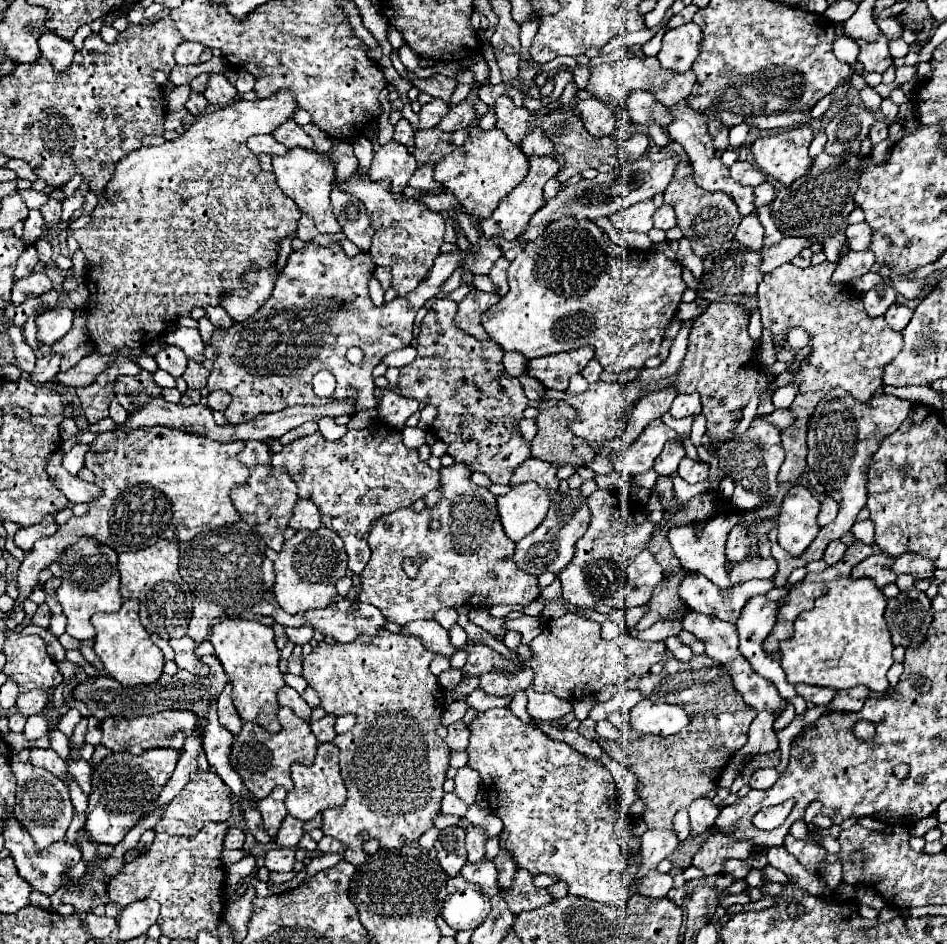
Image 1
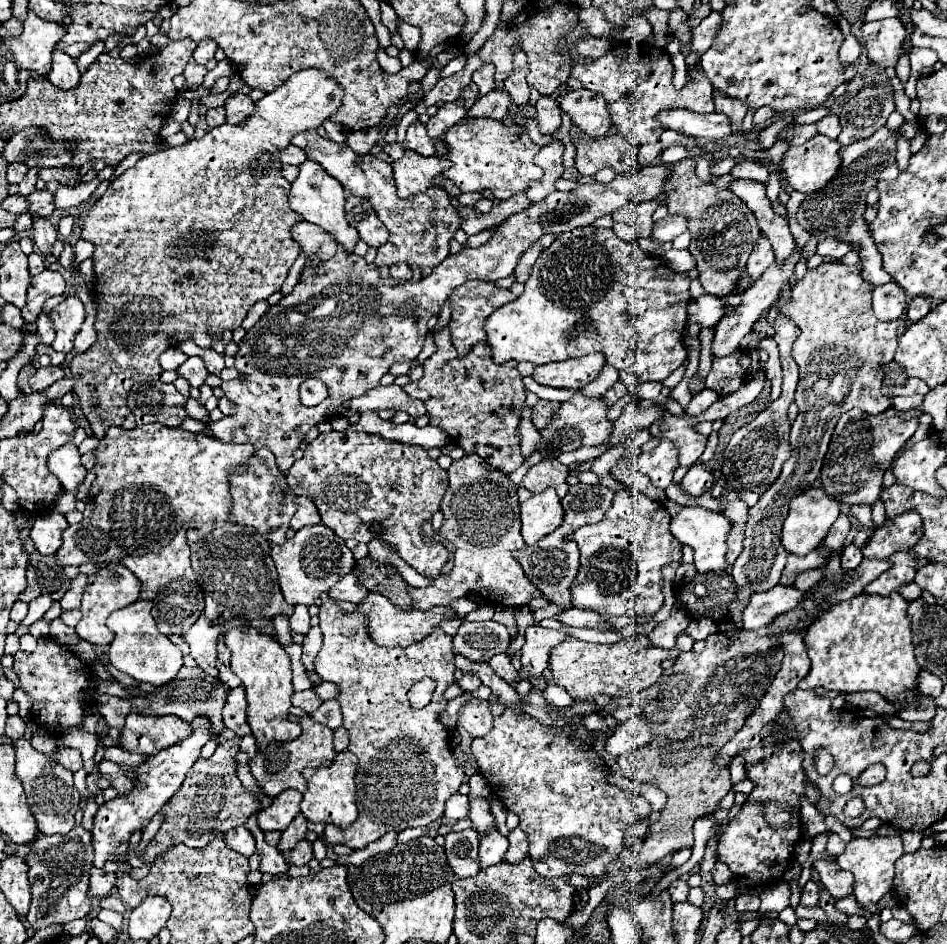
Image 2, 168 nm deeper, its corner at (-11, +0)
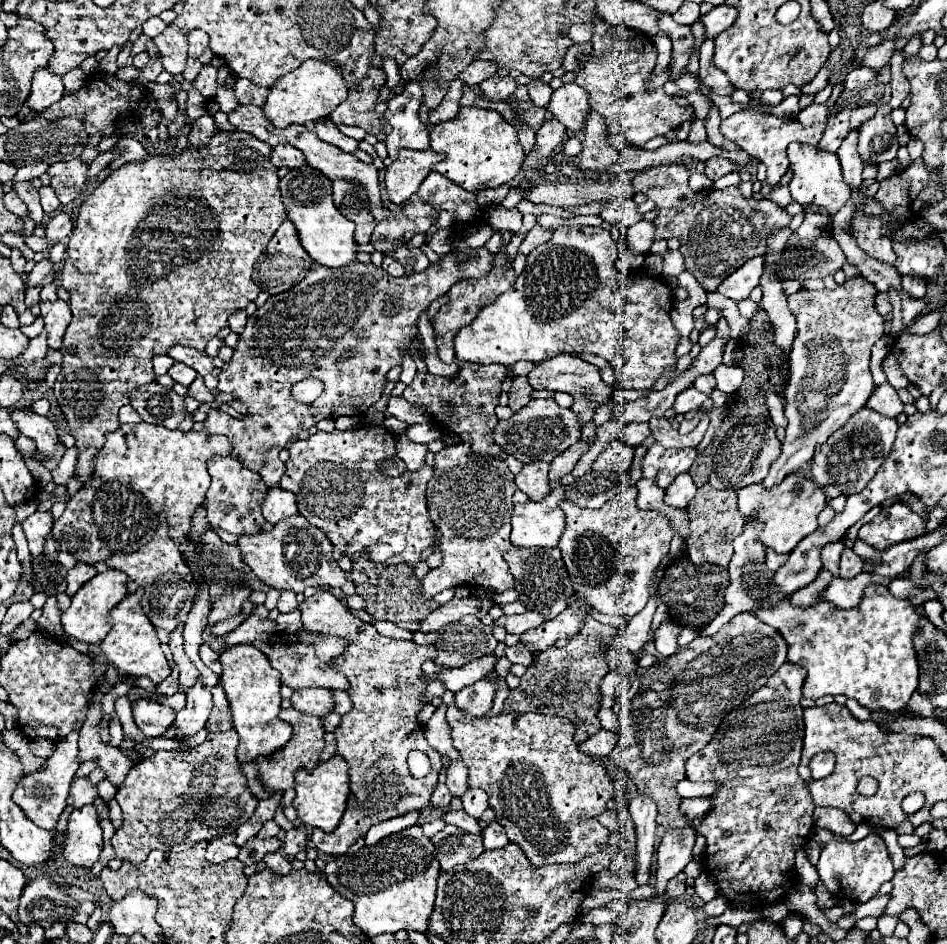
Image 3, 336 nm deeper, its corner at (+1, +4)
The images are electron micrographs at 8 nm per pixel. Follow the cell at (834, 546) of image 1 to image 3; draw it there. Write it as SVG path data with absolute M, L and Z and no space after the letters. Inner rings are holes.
M845 548L843 554L841 554L841 566L839 566L839 576L841 578L853 578L861 572L863 568L863 560L851 550L851 548Z

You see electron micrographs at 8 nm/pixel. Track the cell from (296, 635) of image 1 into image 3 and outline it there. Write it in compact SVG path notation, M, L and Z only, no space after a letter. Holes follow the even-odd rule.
M281 592L281 598L277 602L277 610L281 614L287 614L287 612L293 612L297 608L297 600L295 600L295 594L293 592Z

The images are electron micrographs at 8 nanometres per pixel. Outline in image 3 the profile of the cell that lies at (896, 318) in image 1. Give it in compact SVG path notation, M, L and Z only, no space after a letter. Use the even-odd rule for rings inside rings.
M903 276L903 282L901 282L901 288L903 292L907 292L911 298L919 300L925 296L925 286L927 286L927 280L925 278L913 278L913 276Z

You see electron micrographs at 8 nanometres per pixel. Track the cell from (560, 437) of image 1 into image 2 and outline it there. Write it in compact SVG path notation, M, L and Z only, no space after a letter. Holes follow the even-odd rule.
M539 400L533 406L533 414L531 414L531 422L535 424L535 428L545 428L549 424L549 420L553 418L553 412L559 408L559 402L549 402L549 400Z

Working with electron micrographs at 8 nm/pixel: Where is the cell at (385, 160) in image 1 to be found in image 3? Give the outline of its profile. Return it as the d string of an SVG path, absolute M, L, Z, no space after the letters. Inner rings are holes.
M403 148L393 160L391 166L385 170L385 186L389 190L393 204L403 204L411 194L419 190L419 184L427 178L431 172L431 166L439 162L443 156L435 150L407 150Z

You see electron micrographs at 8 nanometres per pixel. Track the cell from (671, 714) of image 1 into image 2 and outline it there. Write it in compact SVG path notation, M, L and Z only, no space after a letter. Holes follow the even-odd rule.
M643 716L631 720L627 724L621 724L605 742L605 750L611 756L621 756L633 748L645 746L651 740L651 730L653 730L653 726Z

